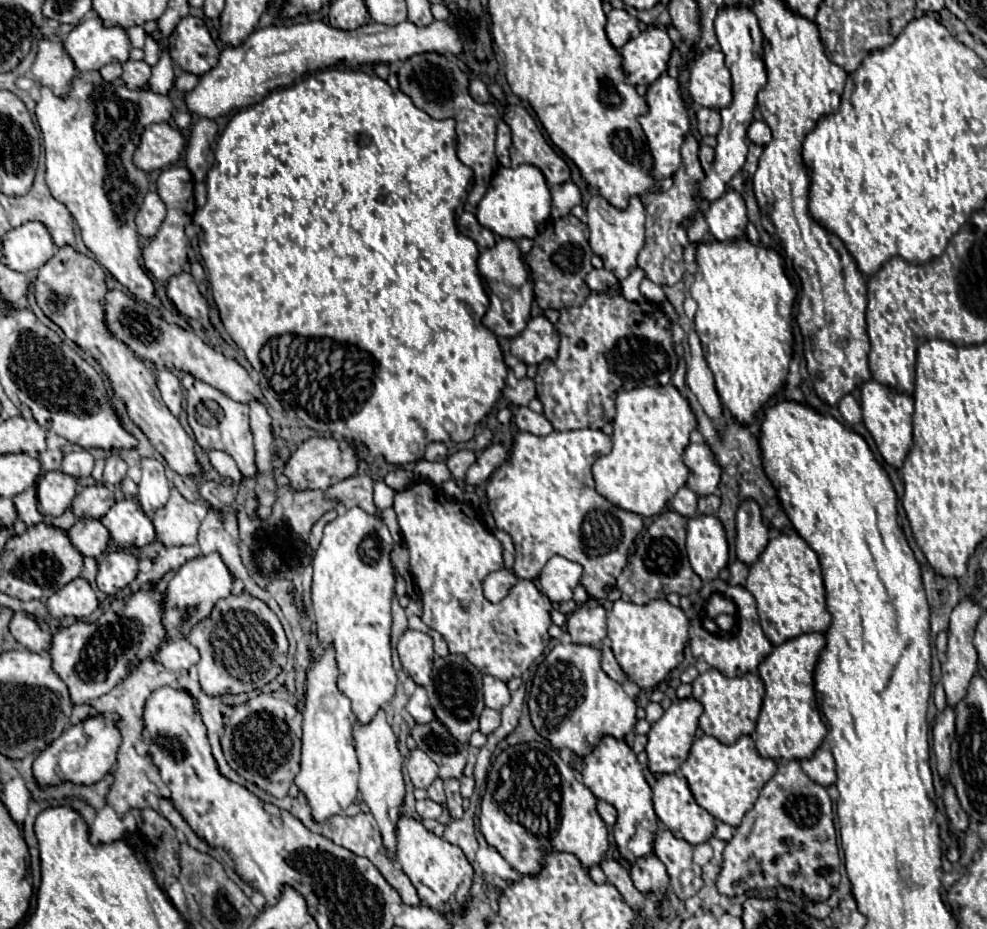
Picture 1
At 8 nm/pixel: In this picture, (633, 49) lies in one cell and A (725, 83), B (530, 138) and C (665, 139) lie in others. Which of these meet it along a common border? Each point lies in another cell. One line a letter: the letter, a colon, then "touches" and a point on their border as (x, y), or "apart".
A: apart
B: apart
C: touches (656, 78)

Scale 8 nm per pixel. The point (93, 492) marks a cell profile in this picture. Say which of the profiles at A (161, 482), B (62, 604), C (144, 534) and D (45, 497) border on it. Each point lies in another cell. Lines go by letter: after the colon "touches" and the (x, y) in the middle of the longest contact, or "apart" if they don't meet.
A: apart
B: apart
C: touches (109, 509)
D: touches (74, 497)

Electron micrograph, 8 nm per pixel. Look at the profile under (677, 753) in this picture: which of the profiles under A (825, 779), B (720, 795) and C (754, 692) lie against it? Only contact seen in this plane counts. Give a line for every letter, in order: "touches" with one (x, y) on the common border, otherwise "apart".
A: apart
B: touches (687, 756)
C: touches (701, 706)

